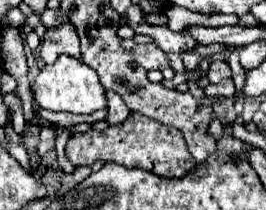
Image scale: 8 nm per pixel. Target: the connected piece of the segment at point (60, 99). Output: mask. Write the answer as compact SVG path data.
M62 55L54 65L42 69L42 73L32 83L34 101L38 107L48 111L68 111L68 113L94 113L98 109L106 109L106 89L98 81L96 71L92 71L82 61Z

